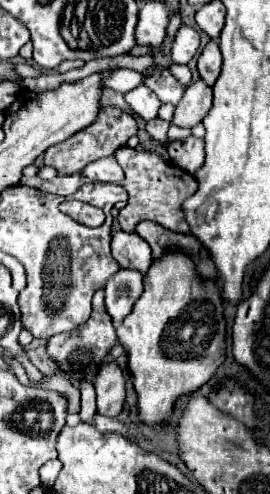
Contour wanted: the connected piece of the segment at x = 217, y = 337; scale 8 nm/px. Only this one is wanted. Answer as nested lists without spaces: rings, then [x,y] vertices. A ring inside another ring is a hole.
[[[164,256],[164,260],[152,262],[144,276],[142,296],[136,300],[132,312],[118,324],[116,332],[118,342],[128,354],[128,370],[138,396],[138,418],[154,430],[166,428],[174,416],[176,400],[204,386],[226,358],[226,322],[220,288],[216,288],[214,280],[202,280],[196,276],[188,256]]]

